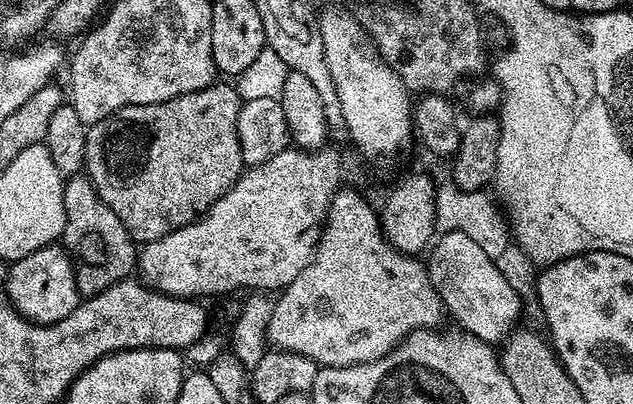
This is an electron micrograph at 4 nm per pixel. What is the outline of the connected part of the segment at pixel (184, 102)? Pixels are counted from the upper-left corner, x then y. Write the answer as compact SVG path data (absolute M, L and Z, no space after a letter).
M214 82L207 85L203 90L195 90L191 94L176 96L163 102L154 104L132 104L126 108L121 108L115 114L103 118L99 122L88 125L86 130L86 156L84 171L87 173L89 180L95 186L99 198L119 214L119 222L127 226L127 230L133 236L134 241L148 242L158 240L191 222L200 220L201 216L208 212L209 208L219 199L226 190L237 181L243 169L246 167L243 162L243 154L239 150L239 134L237 133L237 123L239 122L239 112L243 103L241 95L238 94L236 87L229 82Z

